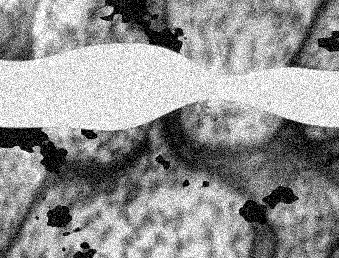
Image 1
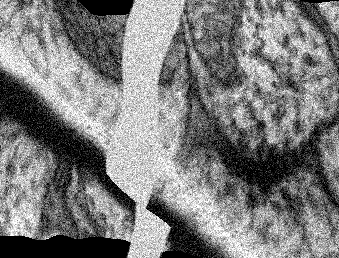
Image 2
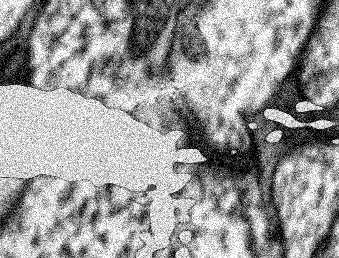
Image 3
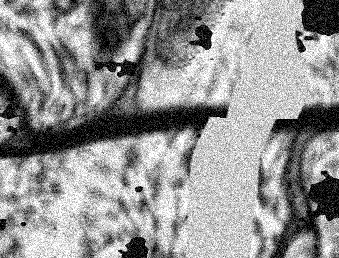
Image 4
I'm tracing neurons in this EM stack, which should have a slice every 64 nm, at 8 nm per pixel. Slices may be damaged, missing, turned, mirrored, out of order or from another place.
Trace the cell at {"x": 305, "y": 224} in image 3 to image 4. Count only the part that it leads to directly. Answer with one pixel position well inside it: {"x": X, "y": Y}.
{"x": 337, "y": 162}

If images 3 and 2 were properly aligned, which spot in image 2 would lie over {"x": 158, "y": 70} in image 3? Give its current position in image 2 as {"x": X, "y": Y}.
{"x": 205, "y": 88}

